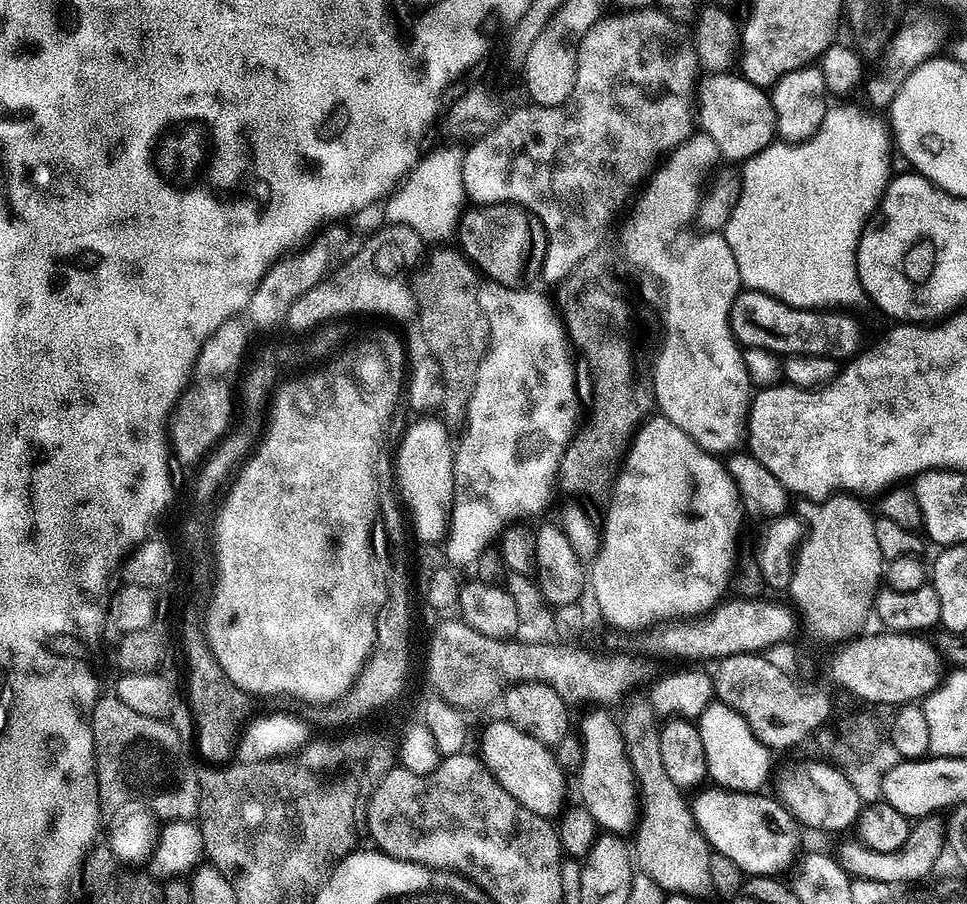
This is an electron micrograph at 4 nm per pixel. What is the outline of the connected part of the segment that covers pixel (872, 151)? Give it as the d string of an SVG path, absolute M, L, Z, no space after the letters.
M836 102L829 107L826 118L822 118L822 126L811 136L809 140L799 142L773 142L768 144L756 156L743 161L744 172L739 173L740 197L732 208L732 217L726 221L722 229L722 235L730 250L734 250L734 262L738 262L738 274L740 283L745 289L753 288L762 294L770 294L782 302L786 302L795 308L814 308L817 310L848 310L851 304L865 299L864 287L858 278L858 242L862 238L864 228L868 221L876 215L876 207L888 188L888 182L892 176L891 154L894 149L894 140L890 135L887 123L870 116L866 112L855 108L852 102Z

